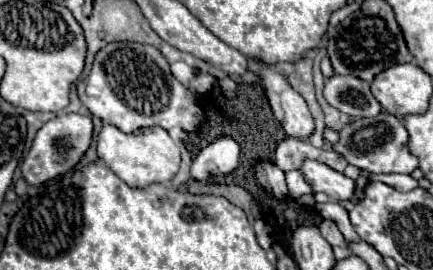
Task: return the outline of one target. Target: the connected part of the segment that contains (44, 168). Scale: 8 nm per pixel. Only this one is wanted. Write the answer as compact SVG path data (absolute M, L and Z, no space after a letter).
M60 114L52 120L48 120L38 132L32 142L32 148L28 150L28 156L22 160L22 174L30 186L40 186L48 180L54 180L62 174L68 174L76 168L80 158L88 152L92 142L92 120L90 116L82 114Z

